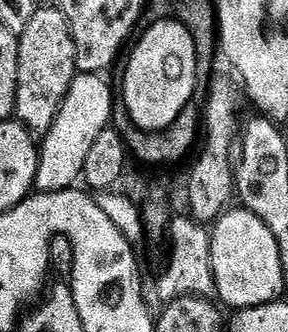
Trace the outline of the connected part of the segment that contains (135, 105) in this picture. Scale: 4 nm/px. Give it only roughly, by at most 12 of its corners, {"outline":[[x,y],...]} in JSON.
{"outline":[[173,17],[126,63],[120,96],[157,132],[194,97],[196,45]]}

